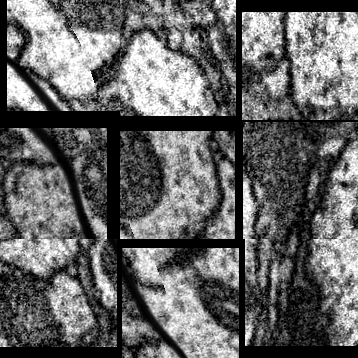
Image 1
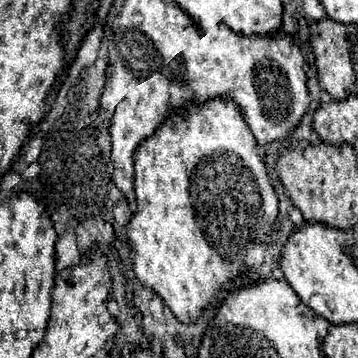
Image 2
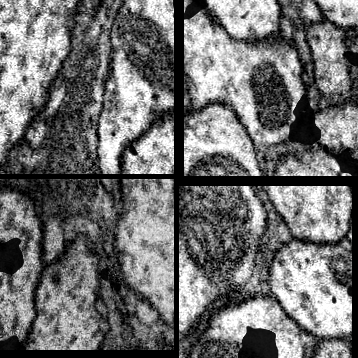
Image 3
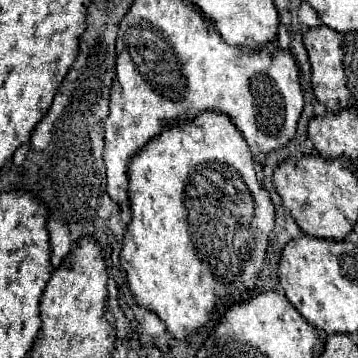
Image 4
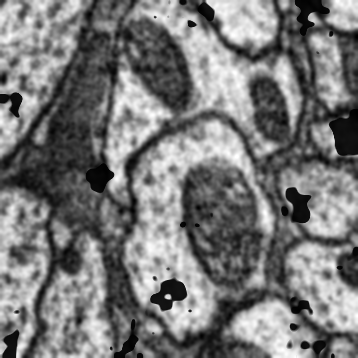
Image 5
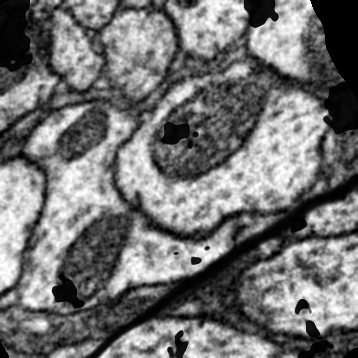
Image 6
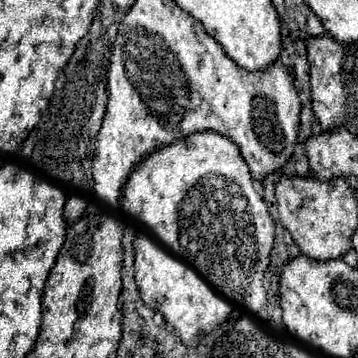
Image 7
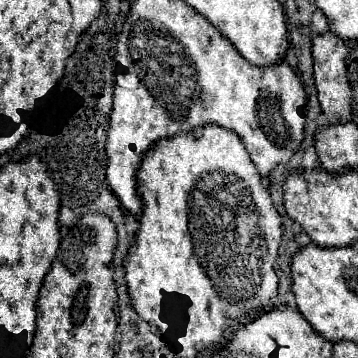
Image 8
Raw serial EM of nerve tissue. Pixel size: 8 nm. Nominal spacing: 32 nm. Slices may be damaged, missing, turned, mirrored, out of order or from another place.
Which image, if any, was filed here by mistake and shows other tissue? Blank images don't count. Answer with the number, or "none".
none

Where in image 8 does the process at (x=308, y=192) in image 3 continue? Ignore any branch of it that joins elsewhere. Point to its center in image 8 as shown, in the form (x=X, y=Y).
(x=331, y=208)

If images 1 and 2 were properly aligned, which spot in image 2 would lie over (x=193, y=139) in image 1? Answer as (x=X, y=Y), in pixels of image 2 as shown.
(x=150, y=215)

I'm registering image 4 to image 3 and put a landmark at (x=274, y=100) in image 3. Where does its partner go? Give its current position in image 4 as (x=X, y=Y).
(x=269, y=104)

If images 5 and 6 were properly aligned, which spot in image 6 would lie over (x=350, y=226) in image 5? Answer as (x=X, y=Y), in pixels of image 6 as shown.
(x=149, y=14)

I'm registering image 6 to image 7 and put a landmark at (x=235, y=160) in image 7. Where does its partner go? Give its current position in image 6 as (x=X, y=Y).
(x=135, y=146)

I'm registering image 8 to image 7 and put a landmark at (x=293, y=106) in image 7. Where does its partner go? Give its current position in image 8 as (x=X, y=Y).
(x=298, y=98)

